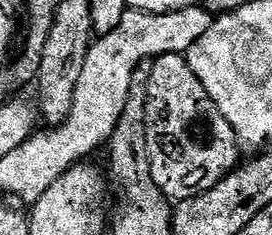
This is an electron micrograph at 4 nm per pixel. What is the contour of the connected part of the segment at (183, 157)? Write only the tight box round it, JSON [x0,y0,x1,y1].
[146,52,242,202]

